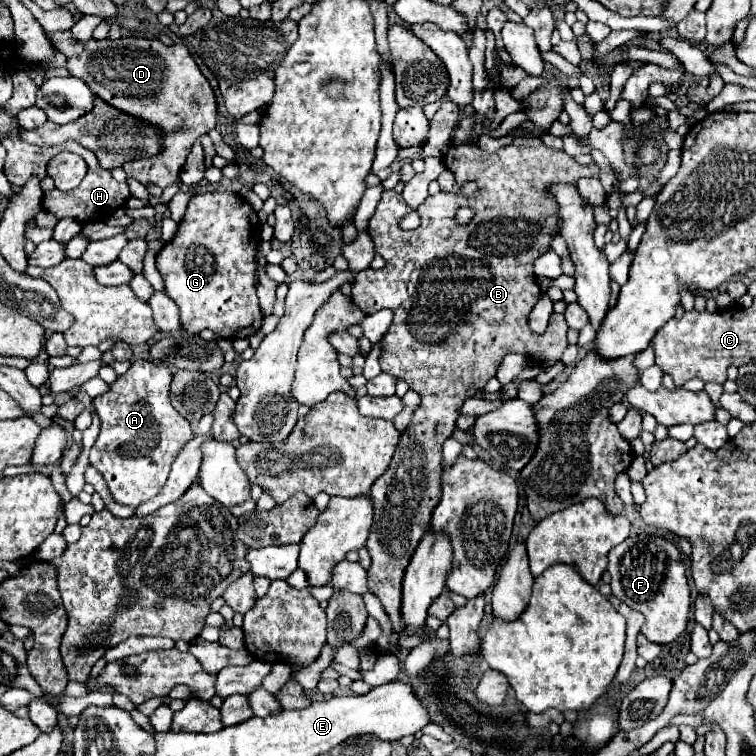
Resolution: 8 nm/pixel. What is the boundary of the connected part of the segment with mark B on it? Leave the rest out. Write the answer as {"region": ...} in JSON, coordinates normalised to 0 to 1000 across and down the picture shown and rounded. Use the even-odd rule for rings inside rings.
{"region":[[[615,152],[602,171],[602,179],[594,189],[594,197],[586,208],[589,221],[599,226],[607,245],[615,239],[628,239],[634,245],[634,258],[615,263],[599,255],[567,258],[554,274],[557,298],[552,303],[536,306],[528,300],[530,290],[546,276],[533,266],[525,253],[507,253],[496,284],[488,295],[488,311],[496,319],[499,335],[512,345],[509,356],[483,356],[472,364],[467,374],[467,398],[483,411],[496,414],[501,409],[517,409],[522,414],[520,430],[507,446],[504,464],[504,488],[520,499],[528,499],[541,507],[546,517],[557,522],[557,533],[546,546],[544,562],[530,573],[528,591],[517,618],[493,639],[493,694],[485,713],[485,729],[491,734],[488,750],[488,779],[504,792],[520,835],[530,835],[533,824],[528,821],[528,792],[530,792],[530,766],[533,755],[554,721],[557,710],[567,700],[570,676],[583,660],[583,589],[597,578],[602,567],[604,544],[618,525],[626,525],[642,512],[642,507],[655,496],[663,475],[671,467],[697,470],[700,478],[739,478],[750,462],[750,427],[745,417],[731,417],[726,422],[724,438],[708,443],[700,435],[700,414],[713,398],[716,382],[708,374],[705,348],[721,332],[729,329],[729,319],[739,311],[739,271],[726,250],[737,242],[761,245],[769,234],[795,234],[795,221],[790,216],[769,218],[742,197],[724,194],[710,179],[700,173],[676,173],[679,187],[668,194],[660,194],[652,202],[644,202],[634,194],[634,187],[623,181],[628,171],[628,152]],[[607,274],[626,276],[626,290],[618,298],[604,295],[602,279]]]}

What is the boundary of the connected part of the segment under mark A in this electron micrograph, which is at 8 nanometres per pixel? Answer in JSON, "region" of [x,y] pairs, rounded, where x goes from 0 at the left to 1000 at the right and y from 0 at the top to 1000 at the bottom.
{"region":[[[189,475],[176,478],[171,491],[165,496],[157,496],[139,522],[123,528],[126,546],[134,554],[134,570],[128,583],[120,591],[118,610],[136,628],[149,660],[157,668],[184,671],[187,665],[202,660],[221,636],[226,607],[234,602],[237,591],[242,591],[242,586],[247,586],[247,581],[255,578],[250,557],[242,549],[237,549],[224,530],[226,501],[229,501],[226,491],[213,480],[200,480]]]}

